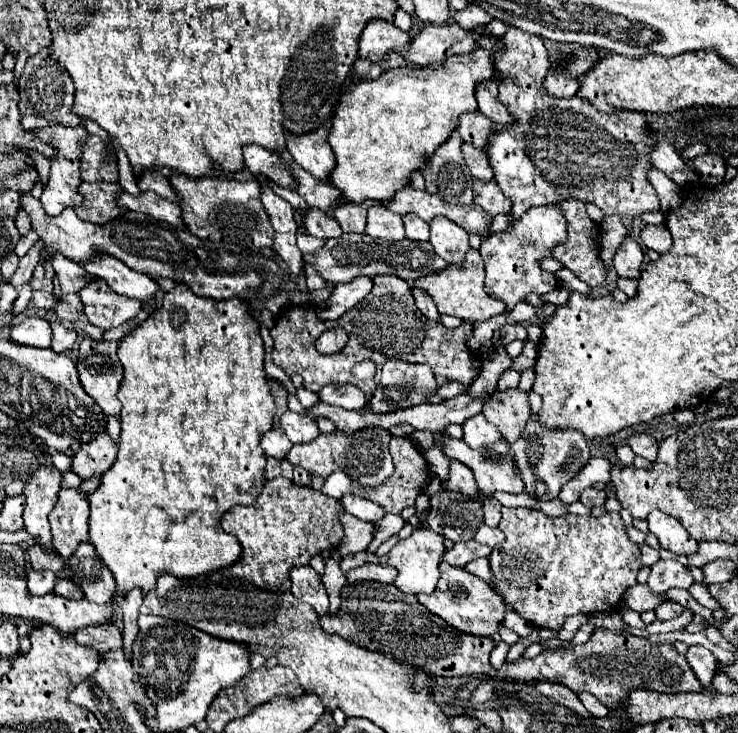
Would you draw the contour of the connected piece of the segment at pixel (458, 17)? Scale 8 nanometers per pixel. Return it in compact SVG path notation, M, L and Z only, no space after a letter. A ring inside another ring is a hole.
M469 5L467 9L455 13L455 21L457 21L463 29L469 29L469 27L477 27L477 23L487 25L487 23L493 21L493 17L491 17L487 11L483 11L479 5Z

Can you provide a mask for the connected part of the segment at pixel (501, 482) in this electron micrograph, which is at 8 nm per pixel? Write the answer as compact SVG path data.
M449 435L443 439L443 453L447 459L451 461L461 461L463 465L467 465L475 479L477 479L477 485L479 485L479 491L481 495L489 497L493 491L507 491L507 493L523 493L523 481L521 481L521 475L519 475L519 469L513 461L513 455L511 455L511 447L505 439L499 439L497 443L489 445L489 447L483 447L483 449L471 449L463 439L451 439Z

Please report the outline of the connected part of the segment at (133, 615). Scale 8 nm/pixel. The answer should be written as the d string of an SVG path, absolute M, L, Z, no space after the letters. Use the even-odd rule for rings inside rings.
M133 589L127 593L127 597L121 603L121 619L123 619L123 649L127 655L131 655L131 645L137 639L139 627L137 627L137 615L139 607L143 603L143 591Z

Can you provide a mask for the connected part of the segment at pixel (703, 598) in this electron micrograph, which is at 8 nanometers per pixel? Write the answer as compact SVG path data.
M693 583L691 587L689 587L689 595L697 601L697 603L701 603L703 607L709 607L711 611L715 611L715 609L719 609L721 605L709 595L709 591L707 591L707 587L705 585L701 585L701 583Z

